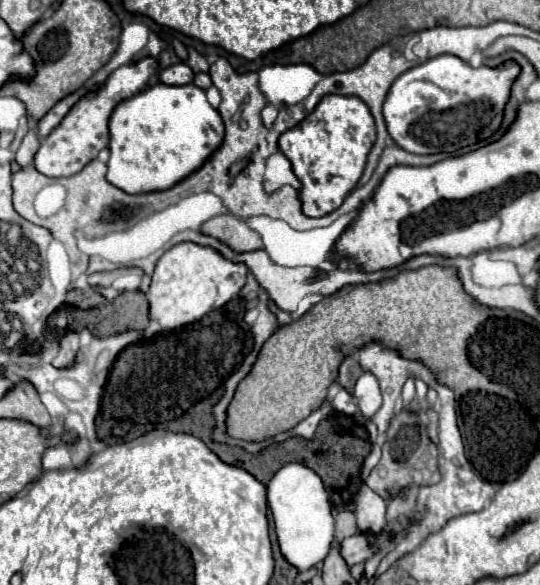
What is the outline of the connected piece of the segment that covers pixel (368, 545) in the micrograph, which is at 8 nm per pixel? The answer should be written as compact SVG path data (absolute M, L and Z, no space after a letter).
M358 533L342 539L338 545L338 551L340 551L340 557L346 561L346 565L352 567L356 563L364 563L366 559L370 559L378 551L378 547L372 535Z

